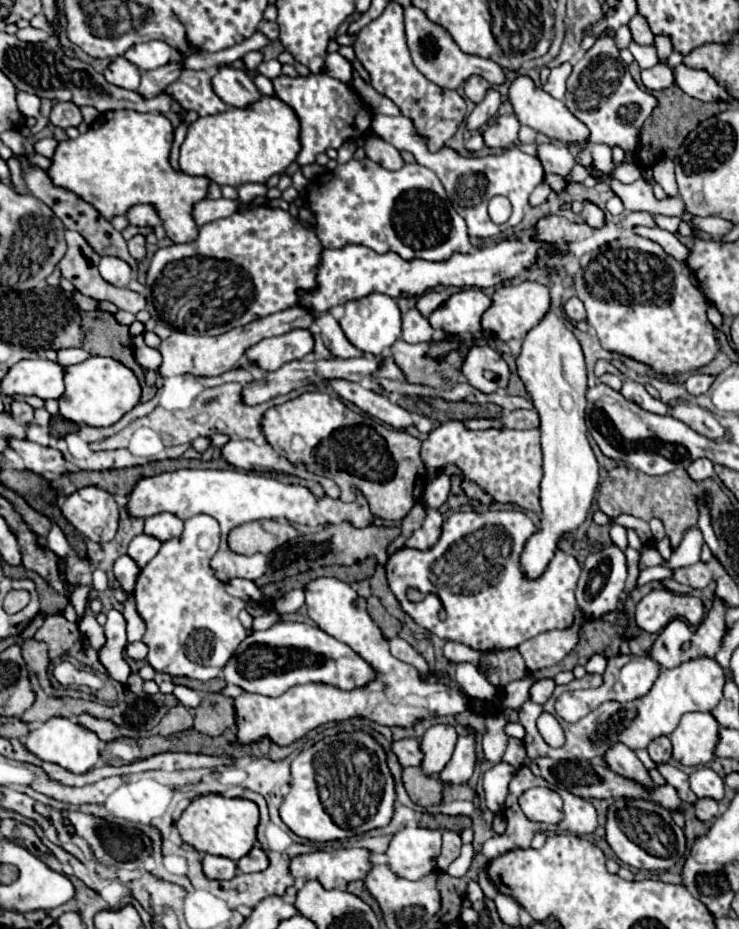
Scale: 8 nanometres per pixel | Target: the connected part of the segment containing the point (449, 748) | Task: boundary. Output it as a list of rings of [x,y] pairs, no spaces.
[[[437,724],[431,726],[419,740],[419,748],[423,750],[423,762],[421,762],[421,770],[427,776],[435,776],[439,774],[445,764],[451,760],[453,748],[457,742],[457,732],[453,726],[445,726],[445,724]]]

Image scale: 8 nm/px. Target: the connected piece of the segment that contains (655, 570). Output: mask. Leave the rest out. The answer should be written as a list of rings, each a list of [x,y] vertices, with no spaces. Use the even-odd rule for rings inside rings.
[[[653,566],[653,568],[645,568],[641,570],[641,576],[639,576],[639,586],[641,584],[647,584],[649,580],[663,580],[663,578],[671,578],[671,568],[669,566]]]

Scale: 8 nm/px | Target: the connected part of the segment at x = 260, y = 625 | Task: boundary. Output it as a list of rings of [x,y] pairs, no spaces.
[[[271,610],[267,616],[257,616],[257,618],[253,620],[253,630],[265,630],[265,628],[273,626],[275,622],[279,622],[279,614]]]

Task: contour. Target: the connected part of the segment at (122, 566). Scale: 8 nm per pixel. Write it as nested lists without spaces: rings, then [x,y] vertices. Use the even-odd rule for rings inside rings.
[[[119,556],[115,560],[115,564],[113,564],[113,574],[115,574],[117,582],[121,584],[121,588],[125,592],[131,592],[135,588],[135,580],[139,576],[139,568],[129,556]]]

